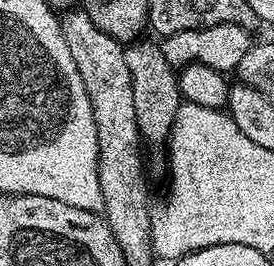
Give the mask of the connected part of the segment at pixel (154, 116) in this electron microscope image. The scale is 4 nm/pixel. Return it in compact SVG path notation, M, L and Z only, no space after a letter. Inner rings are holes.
M138 39L125 48L125 64L133 80L133 110L139 135L146 143L159 144L170 137L172 124L175 123L183 99L176 69L169 64L156 41L145 39Z

